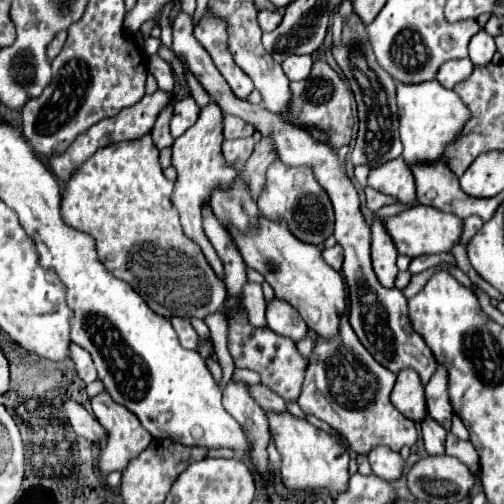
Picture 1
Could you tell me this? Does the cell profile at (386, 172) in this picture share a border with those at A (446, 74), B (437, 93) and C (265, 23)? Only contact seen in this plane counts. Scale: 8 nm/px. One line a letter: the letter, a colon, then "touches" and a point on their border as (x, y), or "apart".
A: apart
B: touches (405, 162)
C: apart

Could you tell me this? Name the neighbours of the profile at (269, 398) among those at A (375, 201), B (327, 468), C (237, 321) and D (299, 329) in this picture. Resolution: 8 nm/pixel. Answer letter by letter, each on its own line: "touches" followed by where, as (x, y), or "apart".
A: apart
B: touches (274, 410)
C: touches (273, 391)
D: apart

